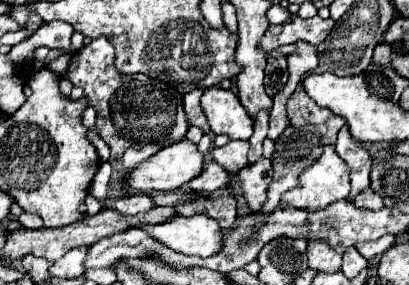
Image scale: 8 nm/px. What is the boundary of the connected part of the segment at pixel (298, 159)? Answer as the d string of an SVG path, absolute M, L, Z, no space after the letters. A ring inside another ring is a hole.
M301 86L295 90L295 94L291 96L291 100L287 102L287 112L289 112L291 126L281 134L279 140L275 140L275 154L271 158L273 178L271 178L269 188L267 188L267 202L257 212L259 216L271 214L279 206L281 194L287 192L287 190L291 190L291 188L295 188L299 184L299 174L303 170L307 170L313 162L319 160L323 148L327 144L333 144L335 142L339 128L345 124L345 120L333 116L331 110L325 110L325 108L317 106L313 102L313 98L309 98L307 92Z

